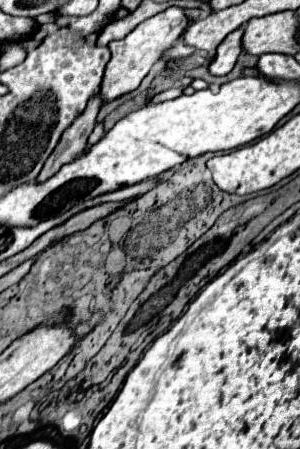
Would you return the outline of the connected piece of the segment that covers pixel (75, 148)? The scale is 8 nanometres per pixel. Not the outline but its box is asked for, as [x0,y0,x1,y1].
[35,95,101,183]

